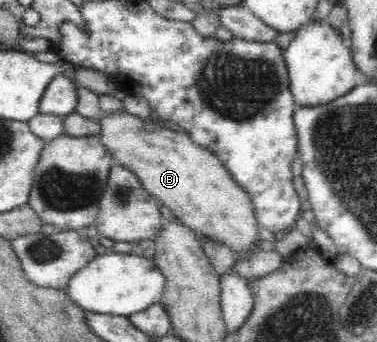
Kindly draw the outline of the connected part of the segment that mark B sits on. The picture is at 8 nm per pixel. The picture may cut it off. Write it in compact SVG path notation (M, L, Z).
M124 109L102 113L98 124L101 128L96 136L113 156L114 163L130 170L142 183L147 194L158 201L160 207L170 209L172 215L182 224L196 234L203 234L225 244L239 254L246 254L254 244L260 242L256 233L260 226L256 224L255 209L250 196L232 179L223 163L208 149L196 145L188 134L161 128L158 123L132 115Z

